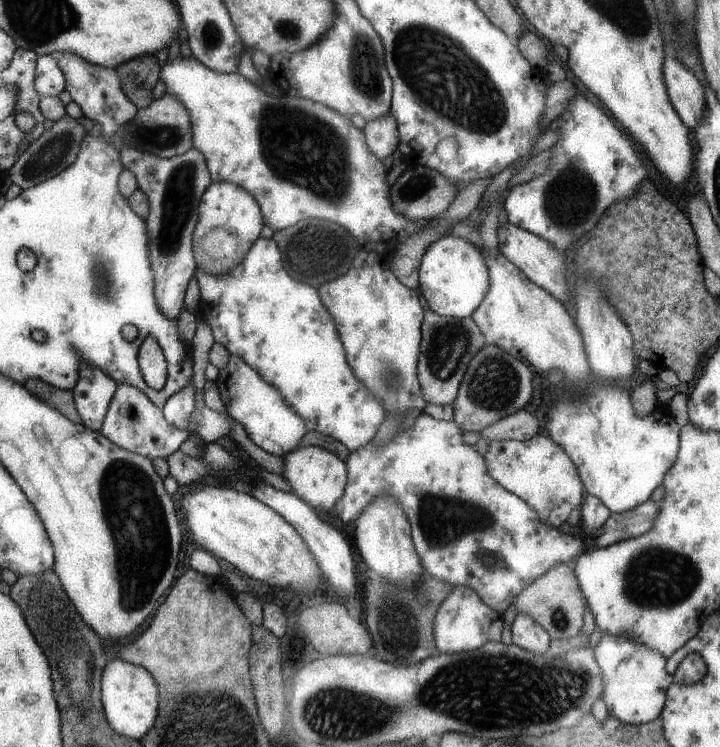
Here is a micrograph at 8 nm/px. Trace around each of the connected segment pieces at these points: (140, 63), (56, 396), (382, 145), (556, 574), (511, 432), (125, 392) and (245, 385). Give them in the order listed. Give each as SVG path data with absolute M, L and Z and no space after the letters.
M157 55L143 56L131 60L130 63L124 63L118 68L115 68L119 73L123 88L127 96L136 104L139 109L148 108L154 102L154 87L160 80L161 62L156 60Z
M38 379L28 380L26 388L46 404L52 405L52 408L59 409L64 416L68 417L68 420L83 424L83 418L75 406L75 394L72 391L60 390Z
M392 112L367 122L363 132L367 136L367 144L380 160L390 156L399 147L399 125Z
M568 563L556 564L542 579L536 580L518 599L512 603L517 614L528 614L541 624L552 639L568 640L578 636L584 616L584 594L579 579Z
M520 409L500 419L498 423L484 428L480 436L486 440L501 441L512 439L517 441L530 440L539 429L538 419L530 411Z
M126 383L119 384L119 390L115 392L100 432L120 448L128 449L133 453L138 452L151 461L168 458L179 450L182 442L190 438L189 431L172 428L172 425L168 424L163 409L156 405L147 393Z
M231 354L228 364L219 370L217 380L213 381L217 383L225 412L244 426L248 438L262 450L284 457L294 451L307 434L306 421L291 408L280 389L265 381L243 357Z

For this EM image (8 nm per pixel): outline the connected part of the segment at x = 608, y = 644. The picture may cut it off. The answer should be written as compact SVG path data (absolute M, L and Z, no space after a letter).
M604 633L592 652L603 670L603 701L610 715L618 718L622 724L639 725L652 722L663 714L668 687L674 682L673 675L667 671L667 657L663 653L636 644L628 636L610 636Z

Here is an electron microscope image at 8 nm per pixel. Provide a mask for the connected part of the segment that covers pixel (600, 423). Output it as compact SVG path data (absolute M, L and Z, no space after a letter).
M600 386L584 400L566 400L564 392L564 400L560 400L559 396L553 403L546 421L552 440L556 440L556 444L560 444L575 461L588 494L600 498L612 513L622 514L646 503L652 498L652 492L663 484L667 472L675 466L676 459L679 458L680 428L674 416L660 402L650 414L644 416L639 413L635 409L629 388Z

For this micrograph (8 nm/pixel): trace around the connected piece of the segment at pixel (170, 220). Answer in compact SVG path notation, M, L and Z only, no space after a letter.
M134 144L130 148L124 146L123 162L124 168L132 171L138 186L148 196L150 214L145 222L148 226L150 266L155 272L156 304L166 318L178 319L184 306L186 286L198 268L194 244L199 206L212 183L206 157L198 148L192 147L184 154L160 158Z

